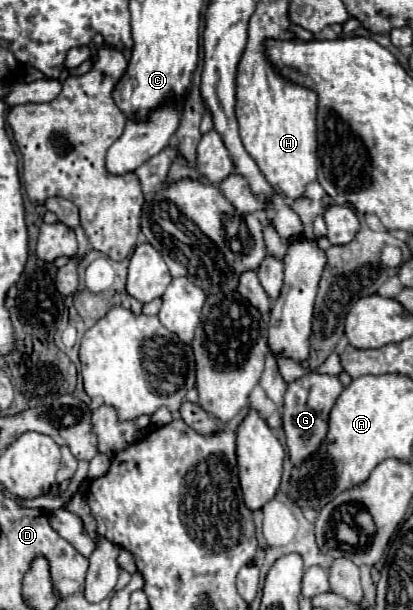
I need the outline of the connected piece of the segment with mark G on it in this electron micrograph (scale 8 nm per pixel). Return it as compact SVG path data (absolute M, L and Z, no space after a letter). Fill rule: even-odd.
M309 374L301 380L287 384L285 406L283 406L283 428L287 436L287 448L291 454L291 462L297 466L307 460L321 444L327 434L327 418L329 410L333 408L337 396L341 394L343 386L337 376L329 374Z

